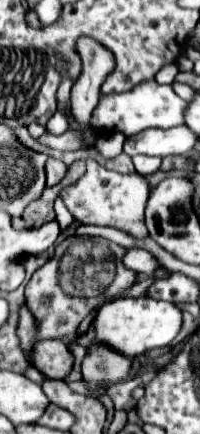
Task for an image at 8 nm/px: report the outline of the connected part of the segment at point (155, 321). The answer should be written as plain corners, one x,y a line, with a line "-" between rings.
125,298
125,300
115,300
97,312
89,332
77,340
77,344
85,346
93,336
97,340
105,340
107,344
113,344
113,348
123,350
127,356
141,356
153,348
163,348
175,340
183,324
183,312
171,304
171,302
161,302
153,298

